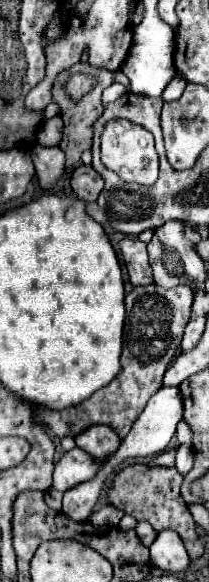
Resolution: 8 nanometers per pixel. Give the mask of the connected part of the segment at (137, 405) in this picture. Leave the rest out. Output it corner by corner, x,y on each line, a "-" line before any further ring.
155,283
133,287
133,291
125,297
127,319
121,355
123,371
107,387
93,393
77,407
63,411
49,411
43,407
41,421
47,425
49,433
55,437
79,435
87,427
101,423
111,425
119,433
119,437
125,437
137,415
141,415
141,411
145,409
145,403
161,387
161,379
169,367
169,361
175,357
175,351
181,345
181,337
191,313
191,303
193,291
189,291
187,285
177,285
173,289
163,289

